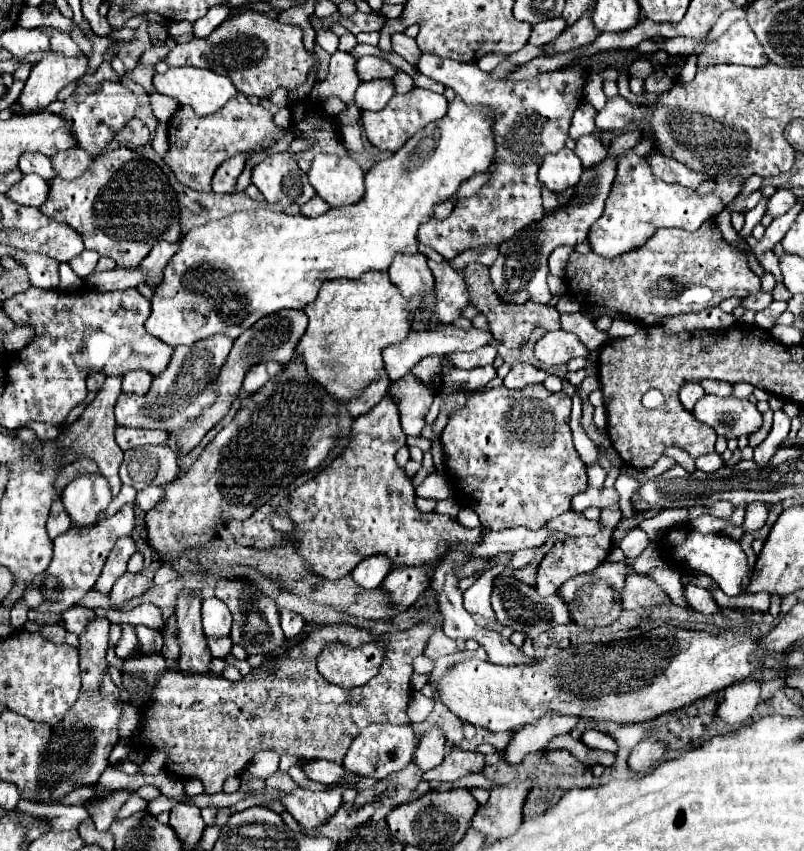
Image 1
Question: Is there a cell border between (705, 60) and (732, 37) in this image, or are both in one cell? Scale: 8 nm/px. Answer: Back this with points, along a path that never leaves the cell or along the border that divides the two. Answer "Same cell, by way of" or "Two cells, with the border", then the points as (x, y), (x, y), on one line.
Same cell, by way of (724, 52)

